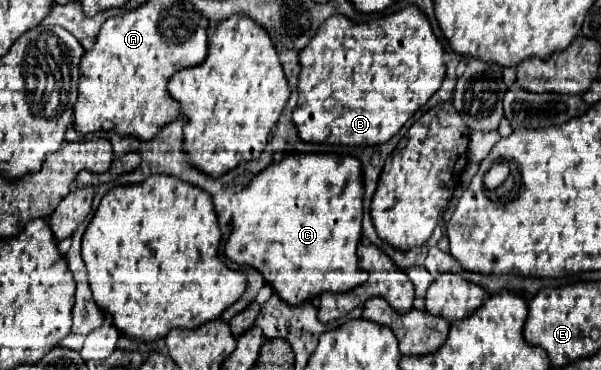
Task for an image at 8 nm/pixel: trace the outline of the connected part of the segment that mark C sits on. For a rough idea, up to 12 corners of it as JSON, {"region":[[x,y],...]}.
{"region":[[288,153],[232,201],[224,255],[300,305],[368,281],[362,171]]}

